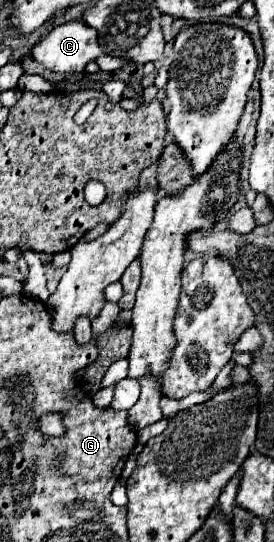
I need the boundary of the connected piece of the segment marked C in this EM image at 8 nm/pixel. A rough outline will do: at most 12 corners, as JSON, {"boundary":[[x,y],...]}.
{"boundary":[[82,19],[54,27],[32,57],[56,73],[84,73],[102,55]]}

